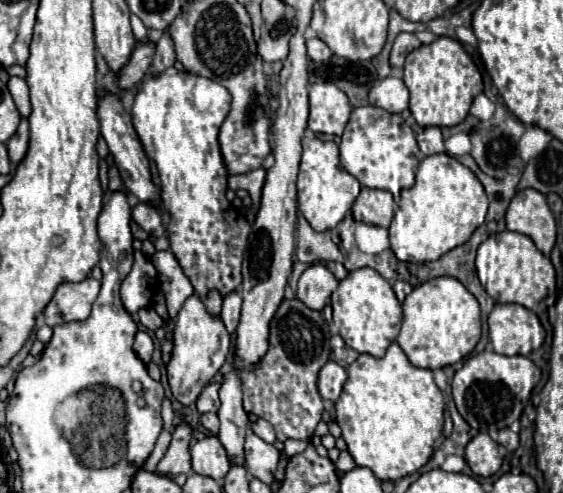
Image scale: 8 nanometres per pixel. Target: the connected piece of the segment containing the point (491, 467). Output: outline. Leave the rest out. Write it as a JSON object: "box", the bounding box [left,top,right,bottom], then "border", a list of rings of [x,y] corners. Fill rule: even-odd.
{"box":[464,432,502,476],"border":[[[484,432],[476,434],[466,444],[464,458],[476,476],[494,476],[502,464],[498,444]]]}

